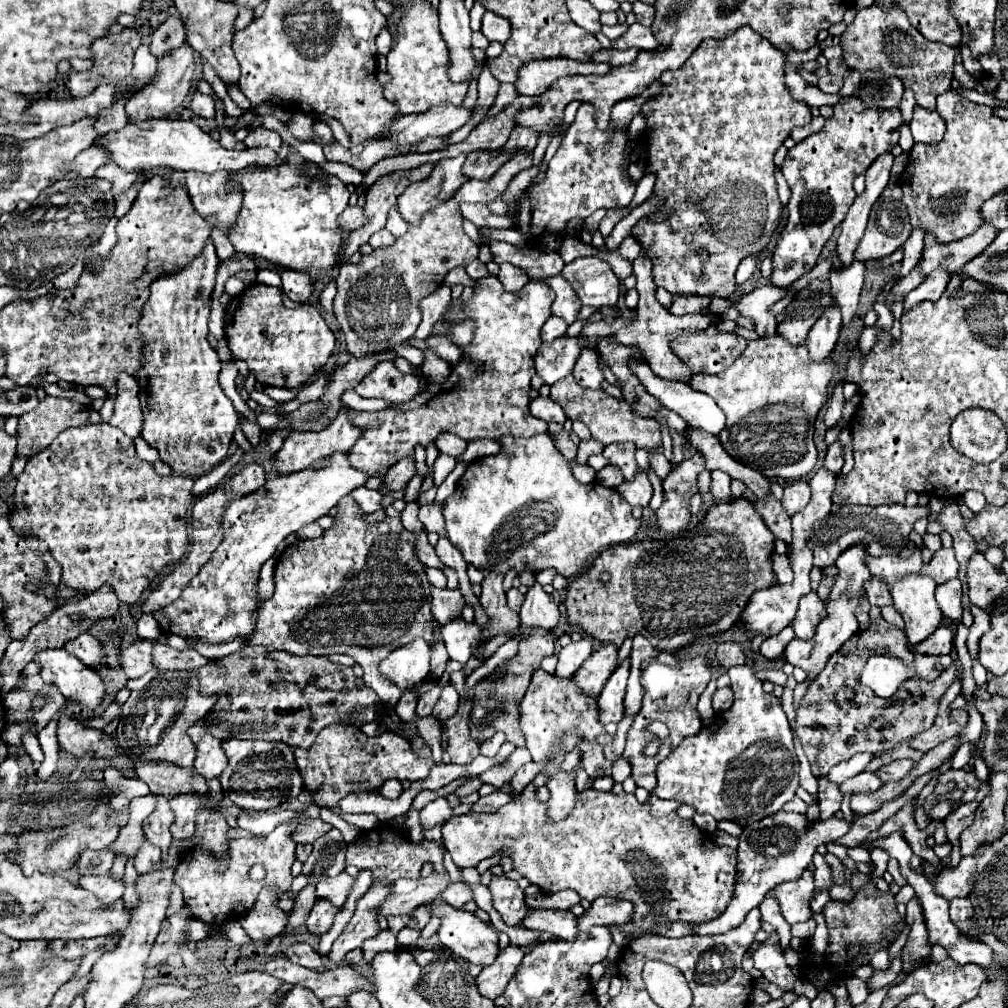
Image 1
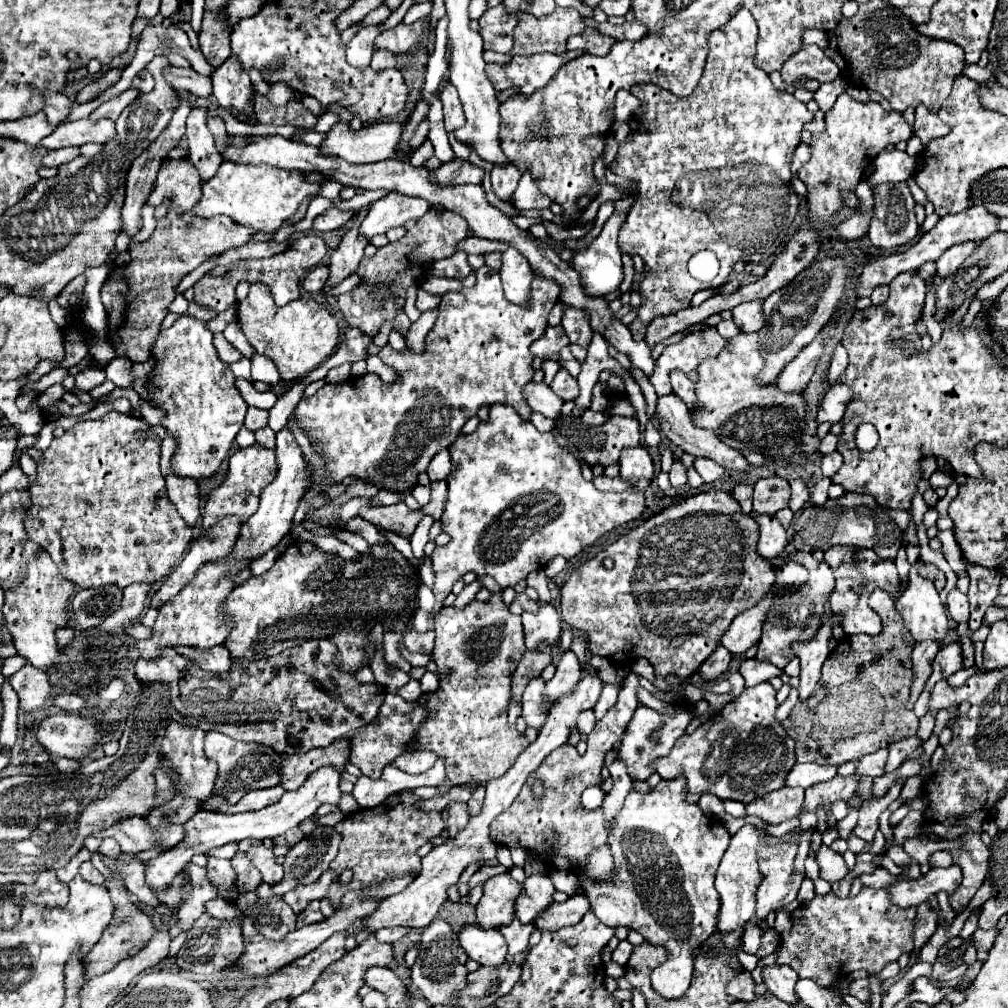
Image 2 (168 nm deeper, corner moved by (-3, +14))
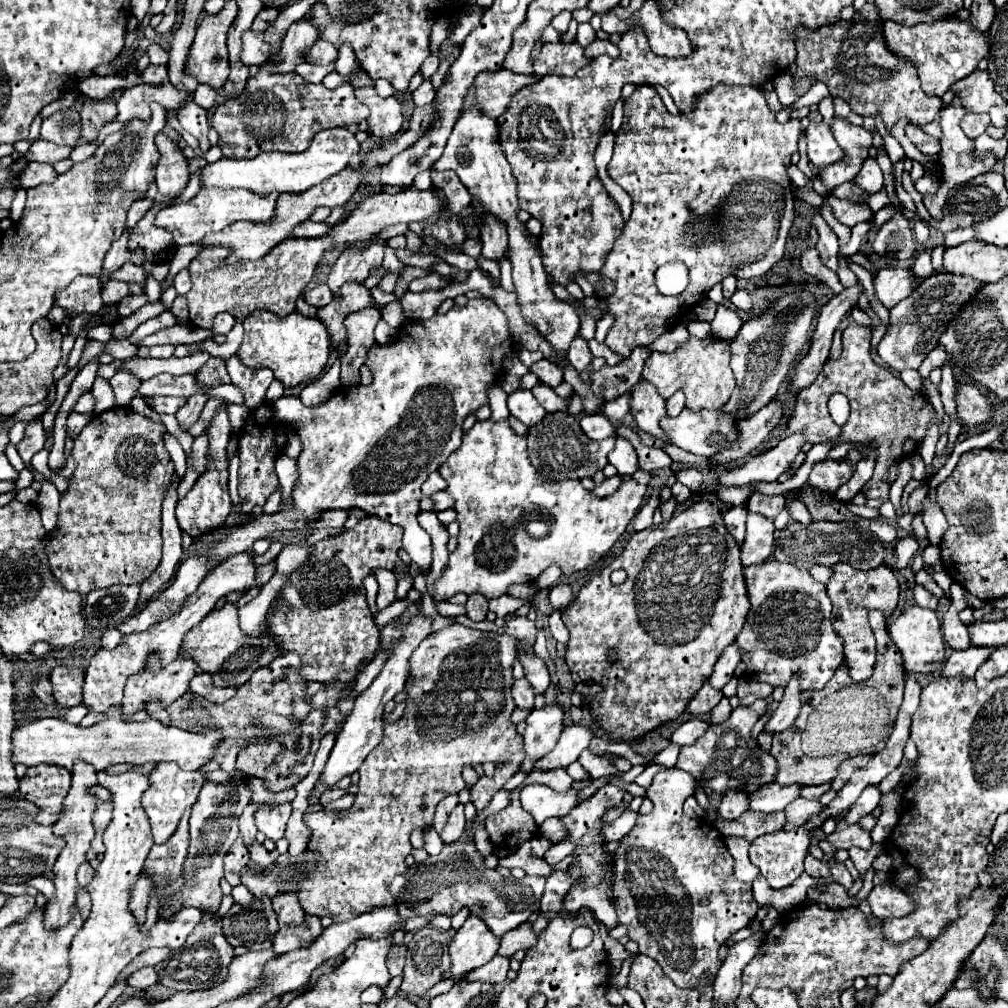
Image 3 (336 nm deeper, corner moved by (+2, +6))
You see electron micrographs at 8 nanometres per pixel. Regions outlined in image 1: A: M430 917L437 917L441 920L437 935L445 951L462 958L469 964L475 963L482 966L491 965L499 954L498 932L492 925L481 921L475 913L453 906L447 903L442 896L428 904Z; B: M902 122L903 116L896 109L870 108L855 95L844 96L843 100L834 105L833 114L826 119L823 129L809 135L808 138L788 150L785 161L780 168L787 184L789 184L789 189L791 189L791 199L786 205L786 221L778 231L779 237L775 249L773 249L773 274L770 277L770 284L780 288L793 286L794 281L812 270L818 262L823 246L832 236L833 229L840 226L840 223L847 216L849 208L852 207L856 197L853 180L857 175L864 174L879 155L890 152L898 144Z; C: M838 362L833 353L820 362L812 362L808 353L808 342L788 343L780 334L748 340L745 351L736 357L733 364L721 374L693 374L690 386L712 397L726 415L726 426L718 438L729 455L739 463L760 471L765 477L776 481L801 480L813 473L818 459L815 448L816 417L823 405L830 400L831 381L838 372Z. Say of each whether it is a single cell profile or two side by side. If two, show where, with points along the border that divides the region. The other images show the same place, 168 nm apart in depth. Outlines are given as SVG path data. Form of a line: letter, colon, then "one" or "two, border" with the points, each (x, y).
A: one
B: one
C: one

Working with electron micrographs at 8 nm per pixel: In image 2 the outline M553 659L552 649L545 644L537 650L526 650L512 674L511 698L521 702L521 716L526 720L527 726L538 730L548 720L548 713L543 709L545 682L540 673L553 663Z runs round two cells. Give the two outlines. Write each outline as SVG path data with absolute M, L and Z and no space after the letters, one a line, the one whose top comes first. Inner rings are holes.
M543 644L537 650L526 650L520 658L511 679L511 698L520 701L526 685L534 677L540 676L546 666L552 664L554 654L549 646Z
M541 676L531 679L526 685L521 698L522 714L527 726L540 730L548 720L548 713L543 709L543 691L545 682Z

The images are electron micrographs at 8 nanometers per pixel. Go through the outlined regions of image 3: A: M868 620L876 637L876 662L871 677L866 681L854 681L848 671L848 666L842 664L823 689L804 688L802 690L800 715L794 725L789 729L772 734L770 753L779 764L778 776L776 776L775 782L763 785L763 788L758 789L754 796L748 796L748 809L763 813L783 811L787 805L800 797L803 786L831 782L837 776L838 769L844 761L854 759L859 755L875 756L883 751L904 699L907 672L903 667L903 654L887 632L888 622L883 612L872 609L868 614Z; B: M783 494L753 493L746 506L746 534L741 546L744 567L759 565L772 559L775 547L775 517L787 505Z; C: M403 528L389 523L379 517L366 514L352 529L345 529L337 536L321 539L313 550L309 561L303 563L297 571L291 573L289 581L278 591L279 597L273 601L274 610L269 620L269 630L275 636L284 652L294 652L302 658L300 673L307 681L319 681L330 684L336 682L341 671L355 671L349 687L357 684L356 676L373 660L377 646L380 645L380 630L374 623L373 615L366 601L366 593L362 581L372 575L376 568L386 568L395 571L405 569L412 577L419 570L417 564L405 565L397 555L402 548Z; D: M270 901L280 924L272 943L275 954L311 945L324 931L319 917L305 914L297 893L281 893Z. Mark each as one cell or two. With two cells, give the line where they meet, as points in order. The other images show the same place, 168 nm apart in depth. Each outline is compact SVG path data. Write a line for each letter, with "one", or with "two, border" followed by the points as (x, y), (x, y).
A: two, border (775, 782), (789, 784), (803, 785)
B: two, border (748, 512), (756, 512), (773, 520)
C: one
D: two, border (306, 914), (300, 922), (280, 926)

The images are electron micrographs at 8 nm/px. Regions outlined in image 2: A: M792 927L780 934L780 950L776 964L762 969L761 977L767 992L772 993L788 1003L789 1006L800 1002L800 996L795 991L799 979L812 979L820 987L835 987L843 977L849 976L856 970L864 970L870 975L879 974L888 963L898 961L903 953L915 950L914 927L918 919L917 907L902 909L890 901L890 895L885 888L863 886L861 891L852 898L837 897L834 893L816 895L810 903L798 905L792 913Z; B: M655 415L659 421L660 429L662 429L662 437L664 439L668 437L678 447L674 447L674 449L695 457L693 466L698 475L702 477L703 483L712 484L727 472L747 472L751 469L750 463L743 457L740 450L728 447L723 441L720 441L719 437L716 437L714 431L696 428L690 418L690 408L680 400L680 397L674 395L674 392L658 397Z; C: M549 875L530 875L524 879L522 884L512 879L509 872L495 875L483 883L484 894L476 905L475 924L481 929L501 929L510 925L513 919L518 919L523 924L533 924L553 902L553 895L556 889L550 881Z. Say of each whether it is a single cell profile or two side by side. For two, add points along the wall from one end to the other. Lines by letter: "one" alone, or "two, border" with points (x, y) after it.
A: two, border (774, 964), (789, 966), (799, 978)
B: two, border (695, 458), (702, 456), (713, 460), (726, 472)
C: two, border (521, 884), (522, 890), (514, 901), (515, 917)

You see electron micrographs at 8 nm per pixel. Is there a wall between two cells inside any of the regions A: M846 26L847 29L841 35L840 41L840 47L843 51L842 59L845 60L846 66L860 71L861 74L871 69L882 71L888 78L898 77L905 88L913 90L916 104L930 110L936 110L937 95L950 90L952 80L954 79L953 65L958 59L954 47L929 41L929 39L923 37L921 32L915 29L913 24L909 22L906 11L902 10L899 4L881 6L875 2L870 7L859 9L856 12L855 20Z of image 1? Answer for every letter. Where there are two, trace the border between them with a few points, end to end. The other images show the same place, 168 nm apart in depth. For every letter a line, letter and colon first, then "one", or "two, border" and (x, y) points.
A: one

